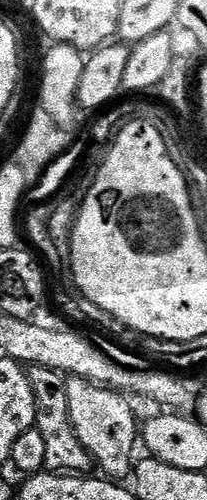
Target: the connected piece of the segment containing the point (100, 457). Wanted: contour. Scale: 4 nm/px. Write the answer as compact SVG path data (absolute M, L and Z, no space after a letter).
M67 379L69 397L69 421L77 433L77 441L85 447L92 464L100 467L104 476L115 481L123 481L133 471L135 443L137 447L137 423L126 398L117 391L93 385L84 379Z

